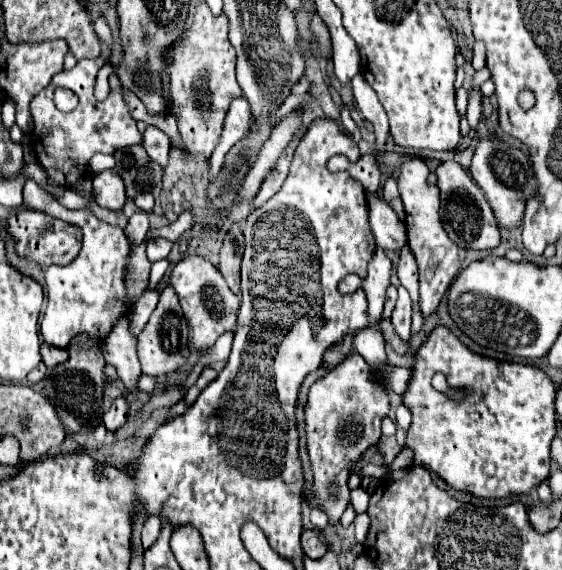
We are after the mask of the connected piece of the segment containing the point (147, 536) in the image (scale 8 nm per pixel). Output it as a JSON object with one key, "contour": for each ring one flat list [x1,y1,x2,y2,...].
{"contour":[[152,514,152,516,146,518,144,528,142,528,142,546,144,546,144,550,150,548,156,542,156,538,160,534,160,528,162,528,162,518,158,514]]}

